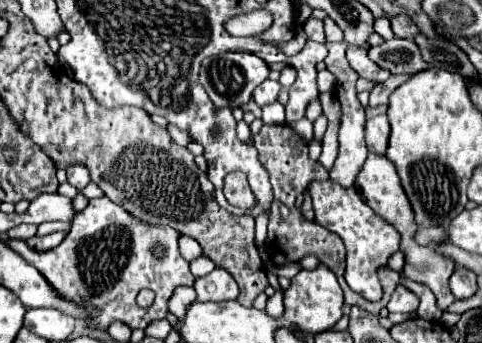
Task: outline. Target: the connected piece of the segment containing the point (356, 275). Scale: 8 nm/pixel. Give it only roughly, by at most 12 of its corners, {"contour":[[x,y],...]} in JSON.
{"contour":[[313,181],[315,221],[343,237],[347,285],[379,301],[399,233],[355,187]]}

